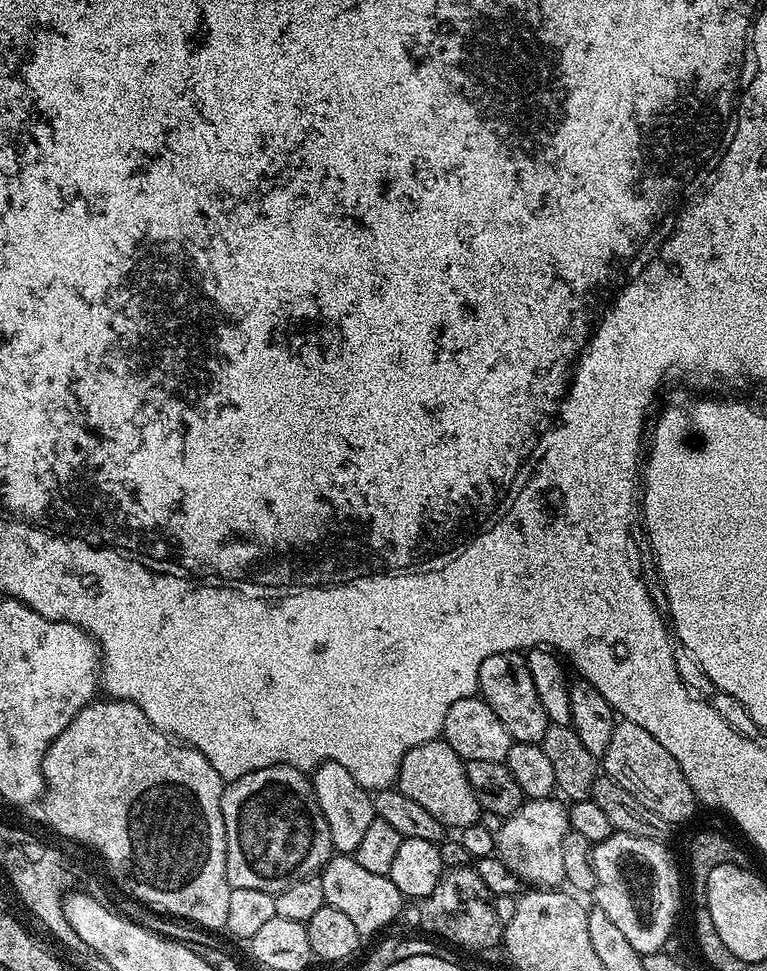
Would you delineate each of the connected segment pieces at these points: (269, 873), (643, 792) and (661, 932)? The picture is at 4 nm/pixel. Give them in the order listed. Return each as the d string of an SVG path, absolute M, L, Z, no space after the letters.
M291 764L266 766L265 768L254 770L250 774L242 774L242 778L238 778L237 780L227 781L224 785L224 793L220 799L220 805L222 806L222 822L226 826L226 878L228 879L228 885L232 889L266 890L275 894L302 878L317 875L334 855L332 839L330 838L330 826L318 806L316 795L312 793L311 779L301 769L293 768Z
M617 719L614 734L610 737L610 746L606 746L606 754L602 757L603 775L609 776L622 790L634 794L646 810L654 810L658 818L662 818L669 826L684 824L698 809L698 801L690 782L686 782L686 774L678 766L674 754L658 742L638 722Z
M613 831L610 838L592 846L592 865L596 890L595 903L622 930L622 934L641 954L661 951L676 924L676 907L680 904L680 872L672 861L670 853L664 849L665 845L658 840L647 840L631 836L625 832Z

